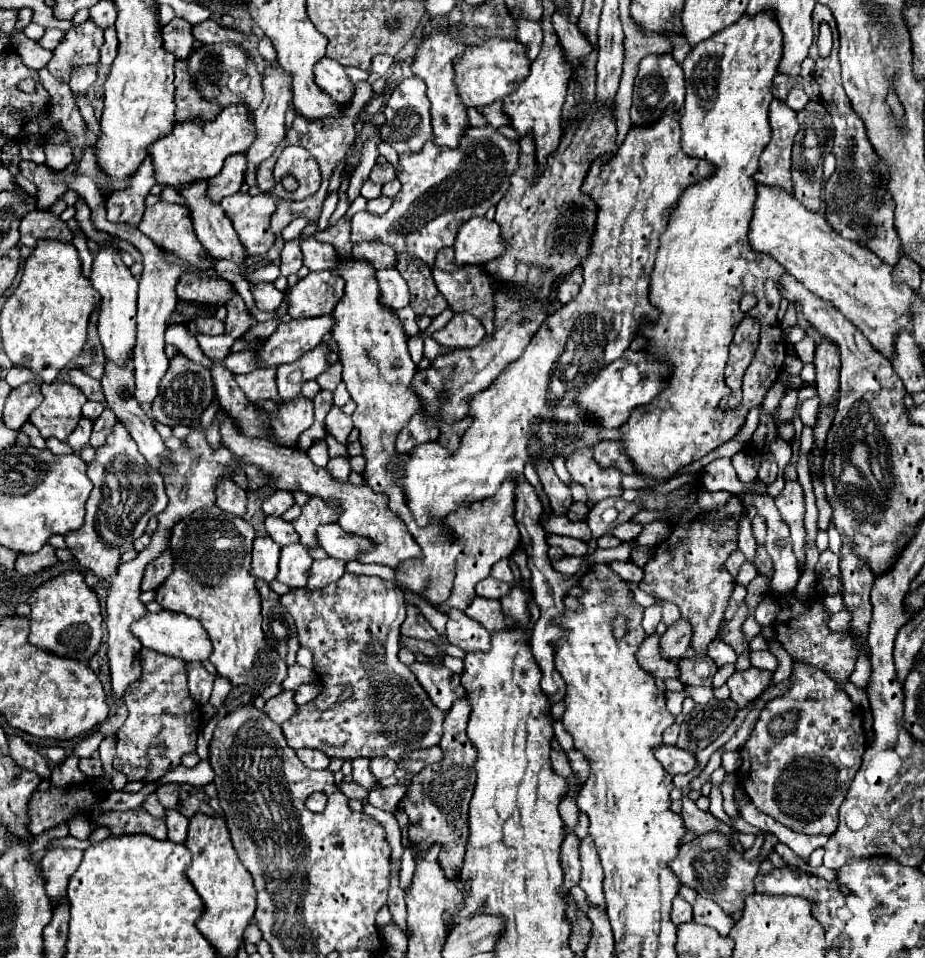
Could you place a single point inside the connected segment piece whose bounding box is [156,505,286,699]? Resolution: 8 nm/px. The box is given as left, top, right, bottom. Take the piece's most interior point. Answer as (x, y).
(211, 581)

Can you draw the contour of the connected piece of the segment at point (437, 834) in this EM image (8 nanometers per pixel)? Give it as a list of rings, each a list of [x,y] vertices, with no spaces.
[[[456,701],[456,705],[452,705],[444,717],[444,737],[440,741],[444,759],[434,765],[426,765],[418,775],[414,775],[404,799],[404,811],[410,817],[410,845],[414,847],[420,843],[420,849],[426,849],[432,843],[440,843],[444,849],[440,863],[444,865],[448,877],[452,877],[452,873],[456,873],[462,865],[464,845],[468,839],[468,801],[472,797],[472,785],[476,783],[476,749],[472,749],[472,743],[466,737],[468,717],[468,701]]]

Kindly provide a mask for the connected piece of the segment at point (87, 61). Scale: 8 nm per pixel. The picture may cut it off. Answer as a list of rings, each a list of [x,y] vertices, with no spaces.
[[[92,21],[72,27],[70,31],[66,31],[62,43],[54,49],[54,57],[48,63],[48,71],[58,81],[70,83],[72,71],[76,67],[100,63],[102,43],[104,43],[102,29],[96,29]]]

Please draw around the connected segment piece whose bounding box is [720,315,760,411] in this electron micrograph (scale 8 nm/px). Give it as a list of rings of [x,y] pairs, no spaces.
[[[746,315],[734,333],[734,341],[730,345],[730,359],[726,365],[726,385],[732,389],[732,395],[720,401],[720,409],[728,411],[732,409],[730,401],[736,403],[742,401],[742,377],[754,359],[758,341],[760,341],[760,323],[754,317]]]

